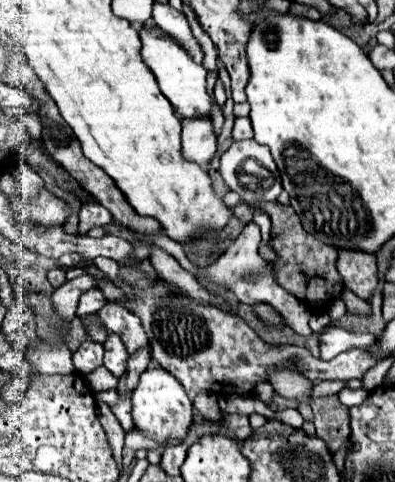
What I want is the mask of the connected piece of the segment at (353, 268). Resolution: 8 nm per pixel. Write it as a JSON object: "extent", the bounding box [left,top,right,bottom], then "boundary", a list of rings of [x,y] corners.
{"extent":[336,251,378,301],"boundary":[[[340,251],[336,267],[344,277],[344,285],[360,299],[368,301],[374,295],[378,287],[378,269],[374,255],[364,255],[362,251]]]}

